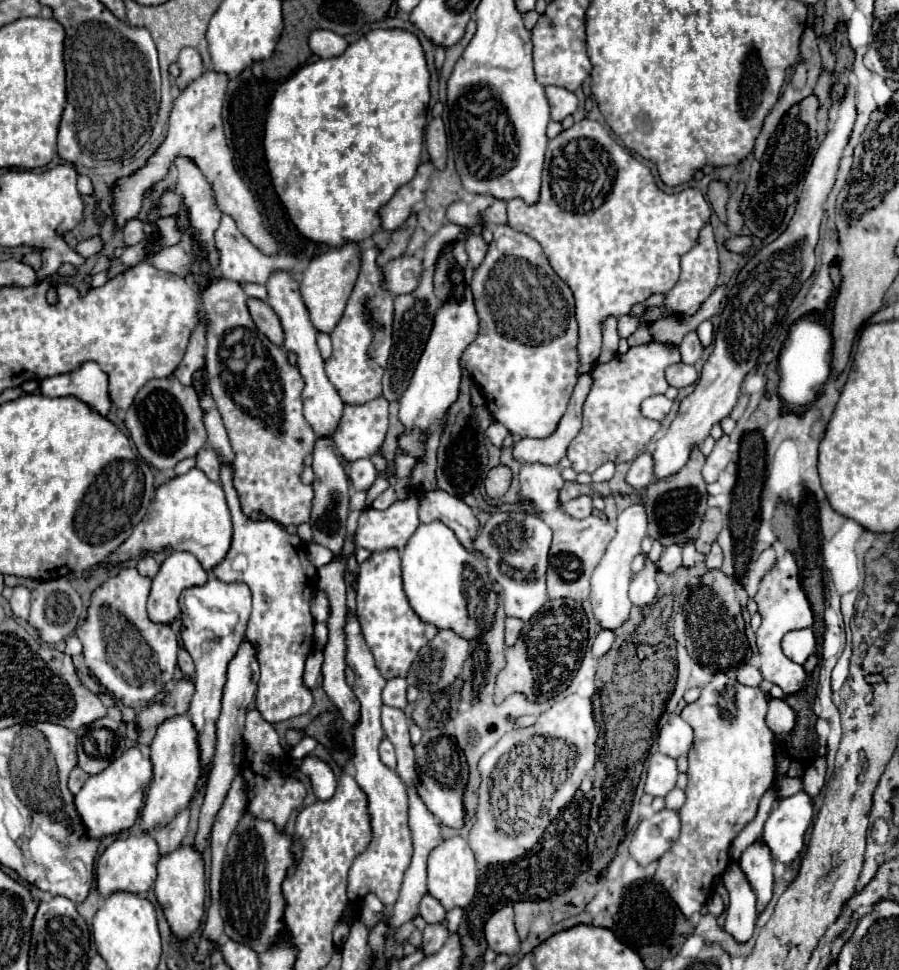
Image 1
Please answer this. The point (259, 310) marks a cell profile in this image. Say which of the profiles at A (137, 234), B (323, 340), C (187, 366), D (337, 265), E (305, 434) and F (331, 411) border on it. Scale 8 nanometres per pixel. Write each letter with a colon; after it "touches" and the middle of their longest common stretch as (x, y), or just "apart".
A: apart
B: apart
C: apart
D: apart
E: touches (258, 328)
F: touches (279, 320)

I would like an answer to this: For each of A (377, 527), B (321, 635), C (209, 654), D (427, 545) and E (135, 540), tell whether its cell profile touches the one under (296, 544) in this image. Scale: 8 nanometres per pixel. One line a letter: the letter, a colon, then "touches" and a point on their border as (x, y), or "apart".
A: apart
B: touches (313, 634)
C: touches (248, 591)
D: apart
E: touches (231, 524)

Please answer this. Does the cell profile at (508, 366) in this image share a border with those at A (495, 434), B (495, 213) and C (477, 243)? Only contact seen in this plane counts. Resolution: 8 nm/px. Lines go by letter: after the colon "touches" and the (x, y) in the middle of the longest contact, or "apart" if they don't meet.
A: touches (502, 424)
B: touches (498, 224)
C: touches (483, 257)

